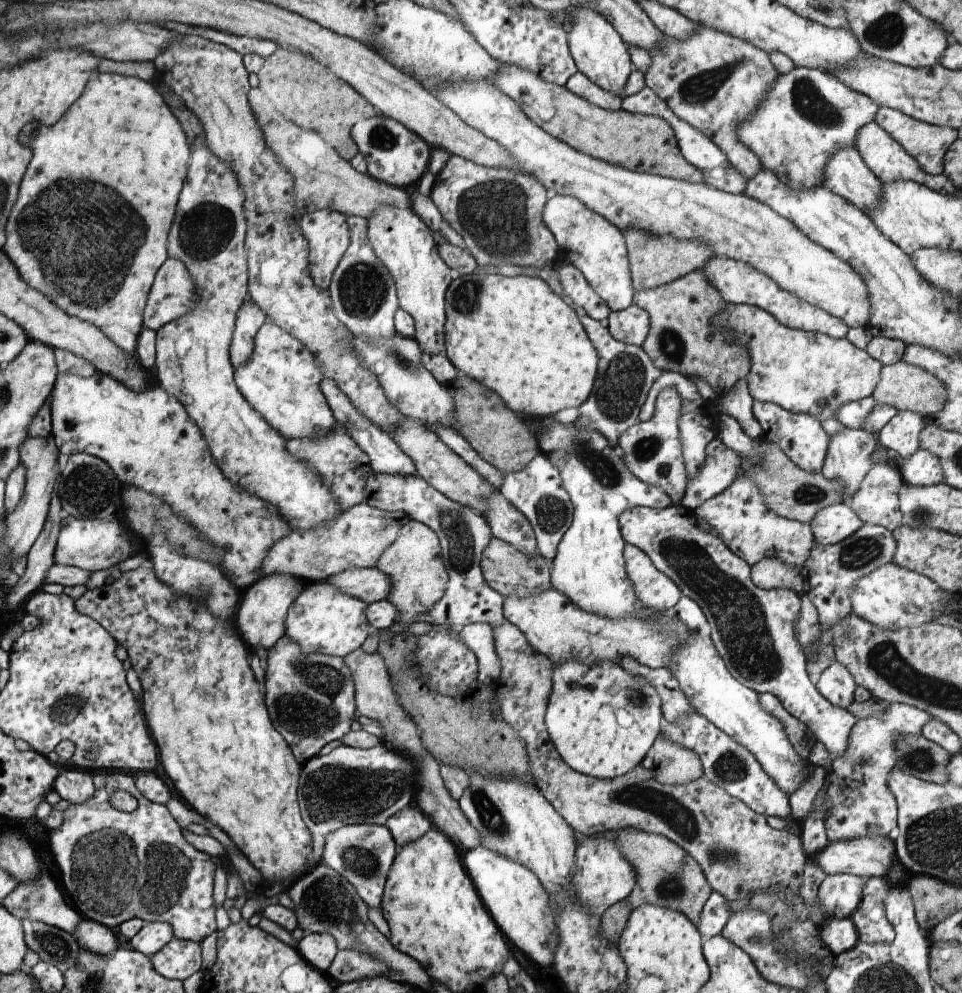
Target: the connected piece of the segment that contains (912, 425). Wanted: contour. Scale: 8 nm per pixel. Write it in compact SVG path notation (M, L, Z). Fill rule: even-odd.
M898 411L876 434L878 445L884 450L896 451L899 459L905 460L919 449L919 436L926 425L927 417L920 413Z

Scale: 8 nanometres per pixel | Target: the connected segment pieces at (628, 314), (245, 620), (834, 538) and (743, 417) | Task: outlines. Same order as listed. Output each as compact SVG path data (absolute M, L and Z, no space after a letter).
M630 305L608 315L609 331L618 341L641 347L652 330L649 312L639 305Z
M288 573L264 574L260 580L242 593L240 608L234 614L234 622L239 635L246 640L247 646L256 650L257 646L272 649L285 634L286 619L290 607L297 600L307 584L294 575Z
M840 502L818 511L810 525L816 544L830 546L854 534L863 524L850 505Z
M742 378L726 396L717 399L716 407L720 414L724 412L735 418L742 430L756 440L762 437L763 430L752 412L753 401L748 390L747 378Z

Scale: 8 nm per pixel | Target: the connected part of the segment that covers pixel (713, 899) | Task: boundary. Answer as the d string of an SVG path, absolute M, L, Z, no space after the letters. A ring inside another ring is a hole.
M713 891L713 894L709 896L709 900L701 912L701 919L697 924L697 928L701 931L701 936L704 939L721 934L724 925L733 913L729 902L726 897L716 891Z

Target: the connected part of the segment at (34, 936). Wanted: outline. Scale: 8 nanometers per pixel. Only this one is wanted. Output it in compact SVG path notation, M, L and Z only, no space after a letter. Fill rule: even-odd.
M22 919L25 941L30 950L38 954L41 961L53 964L66 972L76 964L80 951L77 940L68 931L40 921Z

